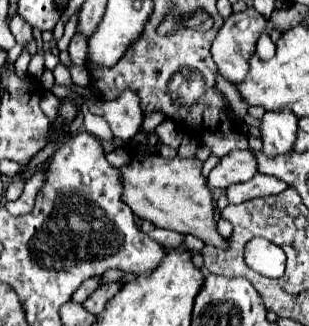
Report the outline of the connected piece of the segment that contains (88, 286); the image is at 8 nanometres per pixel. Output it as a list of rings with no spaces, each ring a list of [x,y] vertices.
[[[93,277],[93,279],[87,279],[77,291],[75,291],[75,295],[73,295],[73,301],[79,301],[79,303],[83,303],[97,287],[101,287],[101,277]]]

